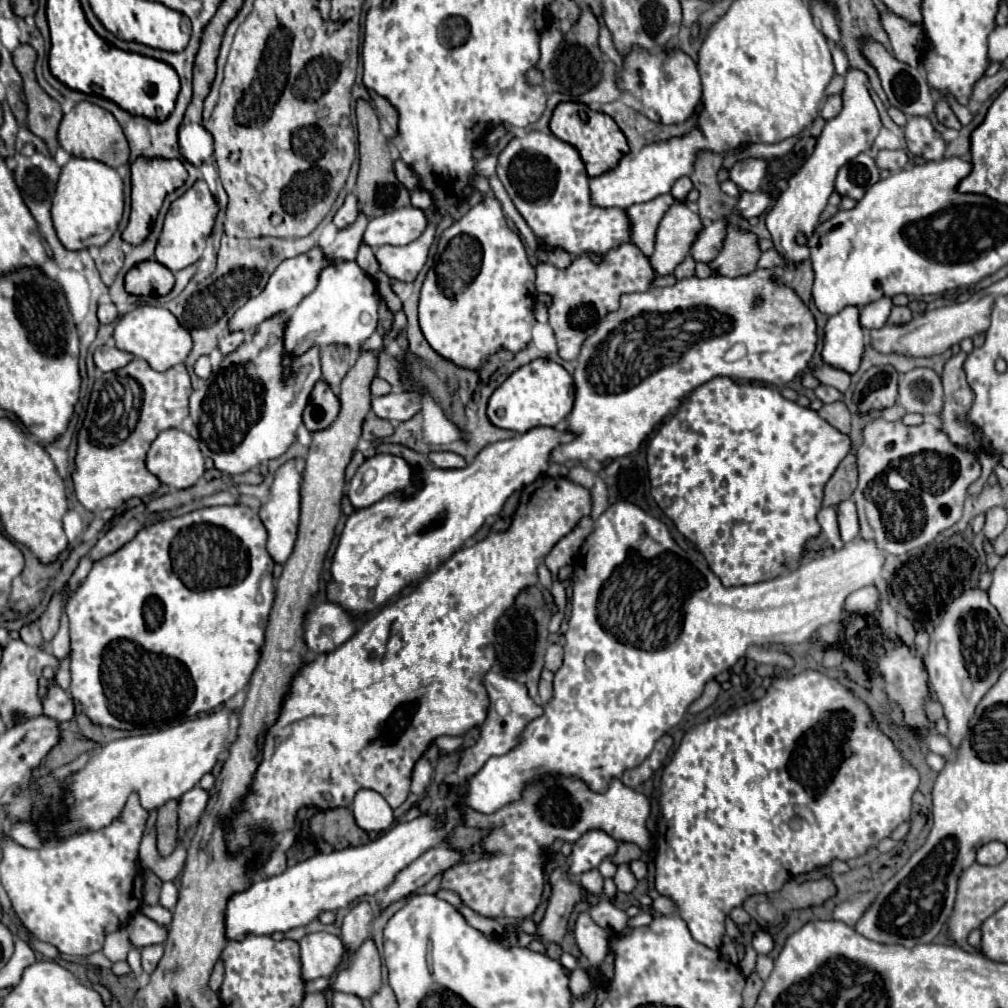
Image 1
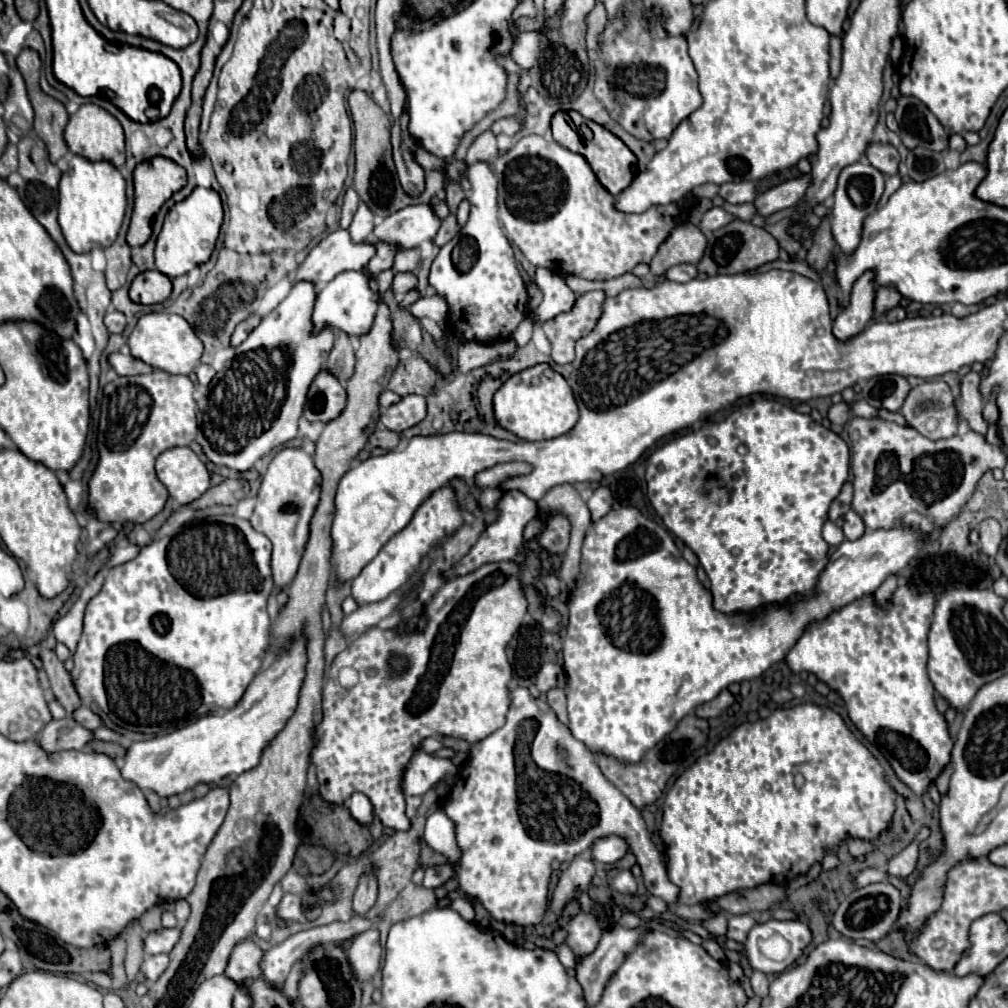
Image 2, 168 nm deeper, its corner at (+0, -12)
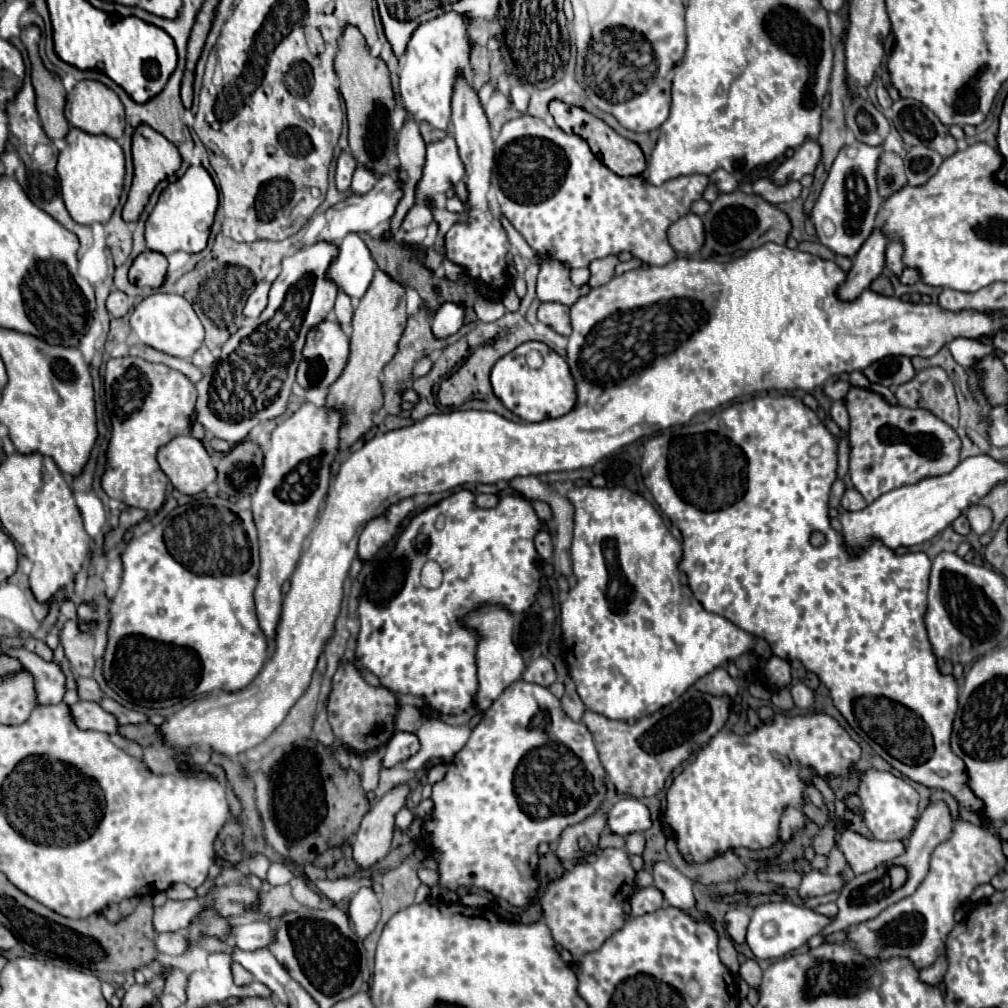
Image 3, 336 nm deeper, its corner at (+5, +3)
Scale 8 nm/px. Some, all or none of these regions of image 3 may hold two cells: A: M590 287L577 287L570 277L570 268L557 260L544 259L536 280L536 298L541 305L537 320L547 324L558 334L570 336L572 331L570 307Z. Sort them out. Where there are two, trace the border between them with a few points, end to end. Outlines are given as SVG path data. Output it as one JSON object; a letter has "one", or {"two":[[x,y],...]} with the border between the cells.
{"A":{"two":[[541,303],[543,301],[556,301],[569,307]]}}

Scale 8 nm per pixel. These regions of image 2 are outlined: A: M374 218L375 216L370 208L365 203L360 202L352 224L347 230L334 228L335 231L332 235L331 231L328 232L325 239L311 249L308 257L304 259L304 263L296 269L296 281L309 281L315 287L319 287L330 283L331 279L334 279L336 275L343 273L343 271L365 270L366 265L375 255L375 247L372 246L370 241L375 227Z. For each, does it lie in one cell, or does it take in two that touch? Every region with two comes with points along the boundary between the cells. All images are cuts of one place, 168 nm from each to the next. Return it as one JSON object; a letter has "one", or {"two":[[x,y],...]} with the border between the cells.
{"A":{"two":[[347,229],[349,237],[355,243],[365,239],[369,240]]}}

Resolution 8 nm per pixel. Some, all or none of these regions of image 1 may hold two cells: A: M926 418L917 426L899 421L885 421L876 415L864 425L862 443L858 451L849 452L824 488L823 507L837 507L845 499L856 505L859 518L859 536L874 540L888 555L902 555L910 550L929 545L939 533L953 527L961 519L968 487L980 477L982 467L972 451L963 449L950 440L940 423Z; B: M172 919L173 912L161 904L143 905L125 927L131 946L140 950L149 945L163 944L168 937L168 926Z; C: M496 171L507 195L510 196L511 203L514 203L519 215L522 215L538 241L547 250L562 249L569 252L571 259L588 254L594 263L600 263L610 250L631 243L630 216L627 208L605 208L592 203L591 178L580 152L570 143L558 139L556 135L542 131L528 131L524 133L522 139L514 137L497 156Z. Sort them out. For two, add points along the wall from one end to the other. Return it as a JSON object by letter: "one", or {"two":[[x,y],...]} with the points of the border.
{"A":{"two":[[854,452],[857,478],[856,485],[850,496],[851,498]]},"B":{"two":[[139,912],[143,912],[153,920],[167,926]]},"C":"one"}

